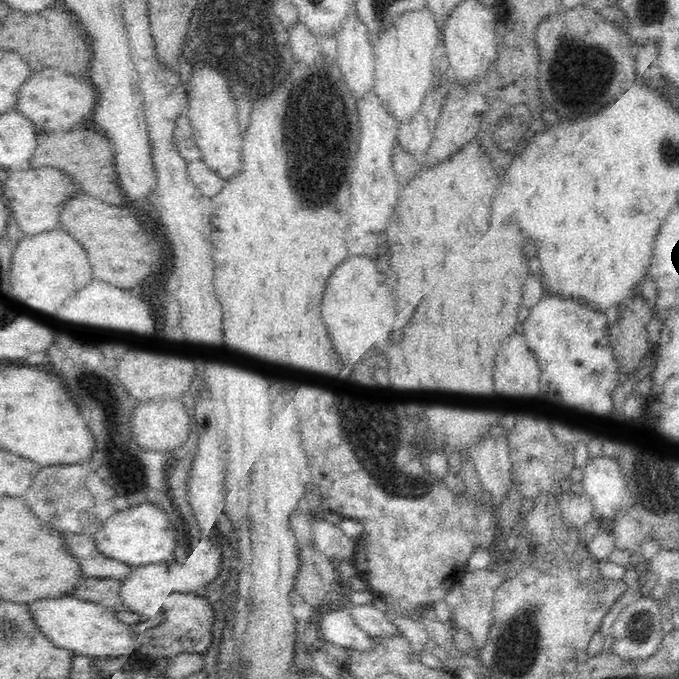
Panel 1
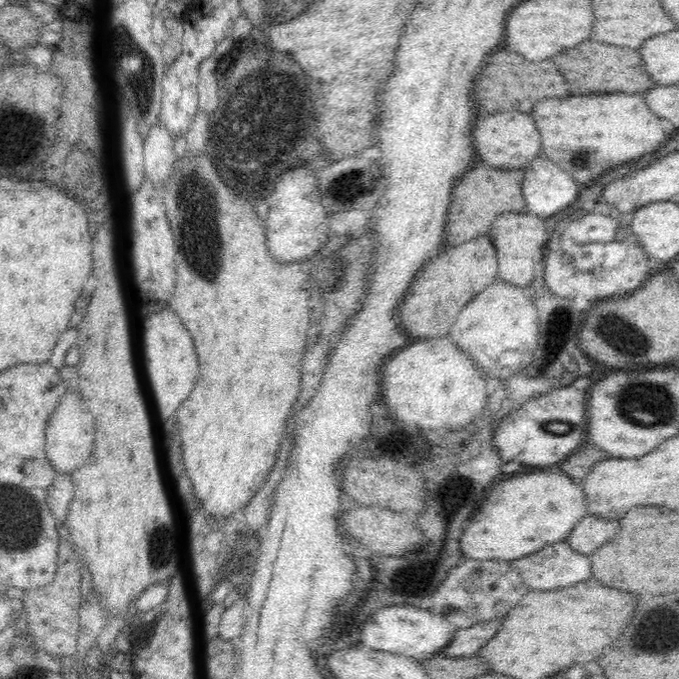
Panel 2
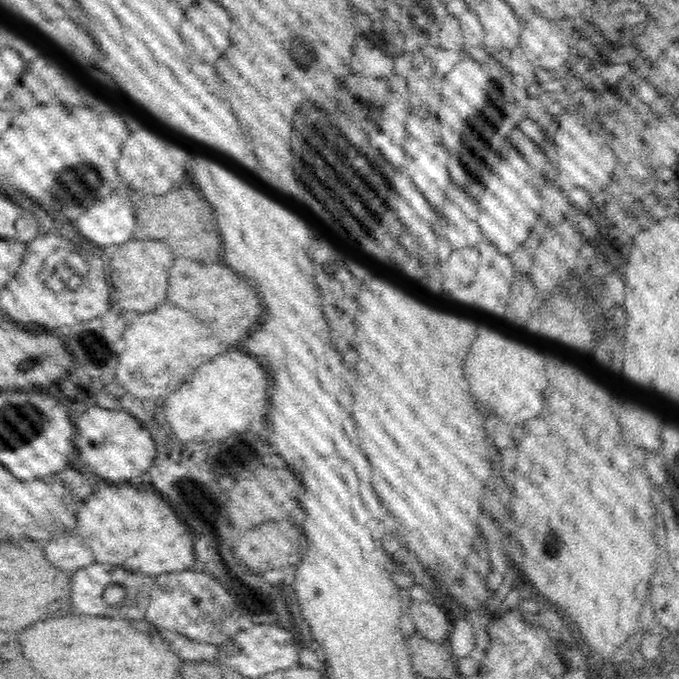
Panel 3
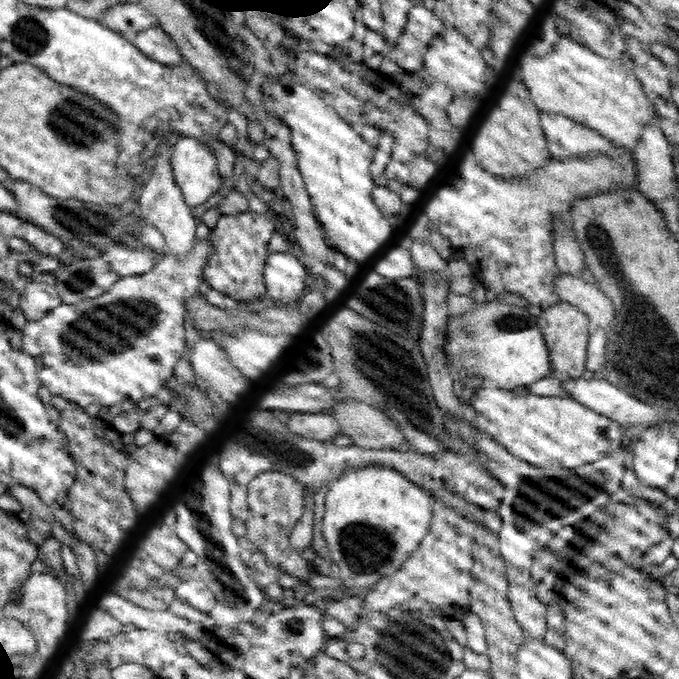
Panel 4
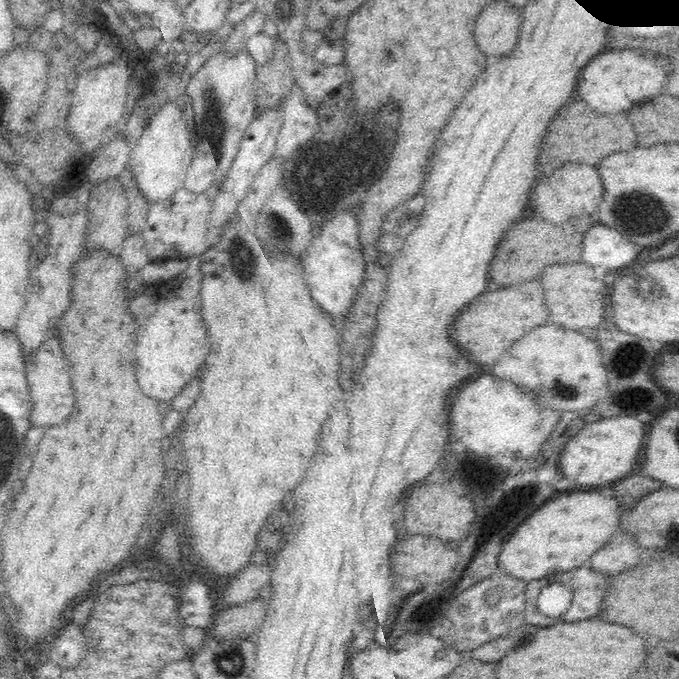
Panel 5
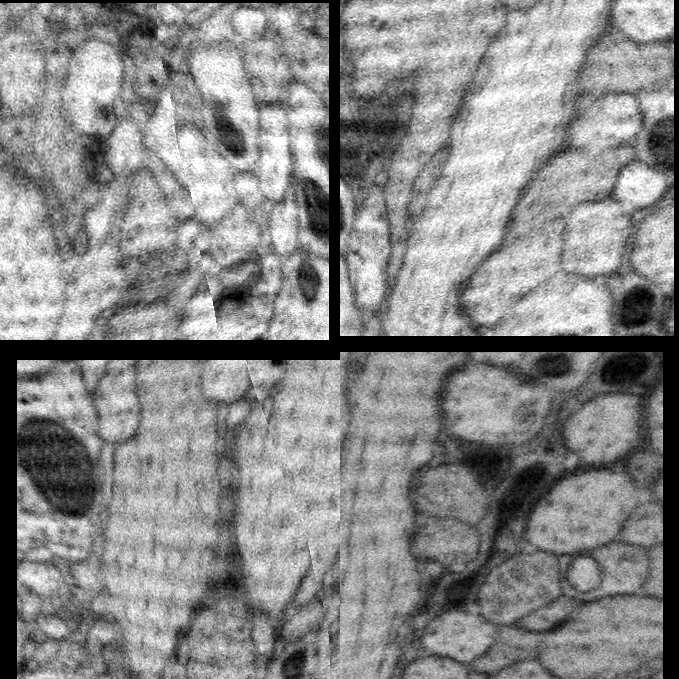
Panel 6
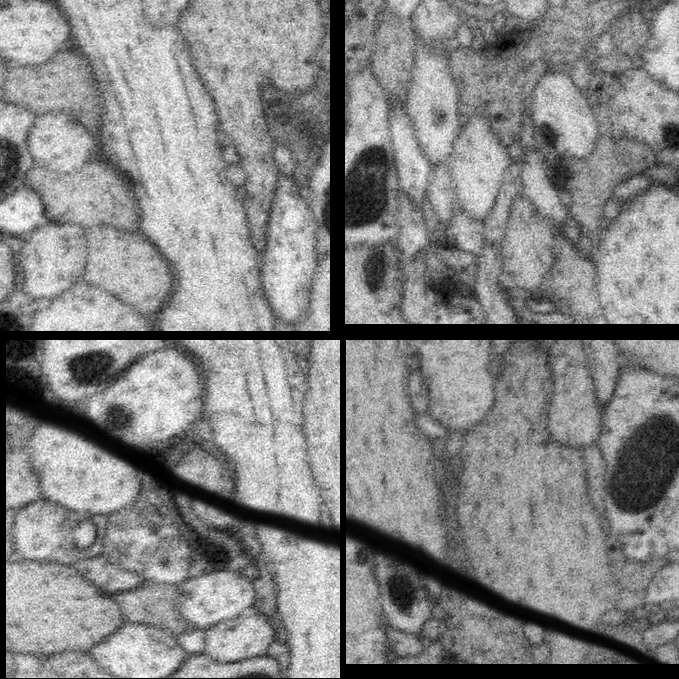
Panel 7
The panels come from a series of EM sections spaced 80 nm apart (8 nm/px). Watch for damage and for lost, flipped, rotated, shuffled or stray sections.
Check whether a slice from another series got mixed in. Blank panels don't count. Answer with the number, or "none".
4

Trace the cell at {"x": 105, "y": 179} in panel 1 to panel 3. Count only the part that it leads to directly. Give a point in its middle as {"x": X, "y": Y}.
{"x": 183, "y": 219}

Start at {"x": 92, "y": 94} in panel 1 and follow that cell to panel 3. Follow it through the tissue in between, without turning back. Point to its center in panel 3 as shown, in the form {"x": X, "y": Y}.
{"x": 146, "y": 160}

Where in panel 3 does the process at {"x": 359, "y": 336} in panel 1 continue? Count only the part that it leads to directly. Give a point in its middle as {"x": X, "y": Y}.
{"x": 504, "y": 365}

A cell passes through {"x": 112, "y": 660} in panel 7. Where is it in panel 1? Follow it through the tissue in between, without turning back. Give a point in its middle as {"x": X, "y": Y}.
{"x": 76, "y": 626}

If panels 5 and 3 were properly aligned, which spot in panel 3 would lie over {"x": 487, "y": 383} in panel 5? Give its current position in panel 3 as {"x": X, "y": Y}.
{"x": 228, "y": 364}

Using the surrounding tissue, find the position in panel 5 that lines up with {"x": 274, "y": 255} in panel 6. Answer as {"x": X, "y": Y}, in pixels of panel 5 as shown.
{"x": 201, "y": 252}

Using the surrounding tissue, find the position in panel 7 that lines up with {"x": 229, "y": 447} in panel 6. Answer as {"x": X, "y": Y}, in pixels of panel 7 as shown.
{"x": 443, "y": 460}

